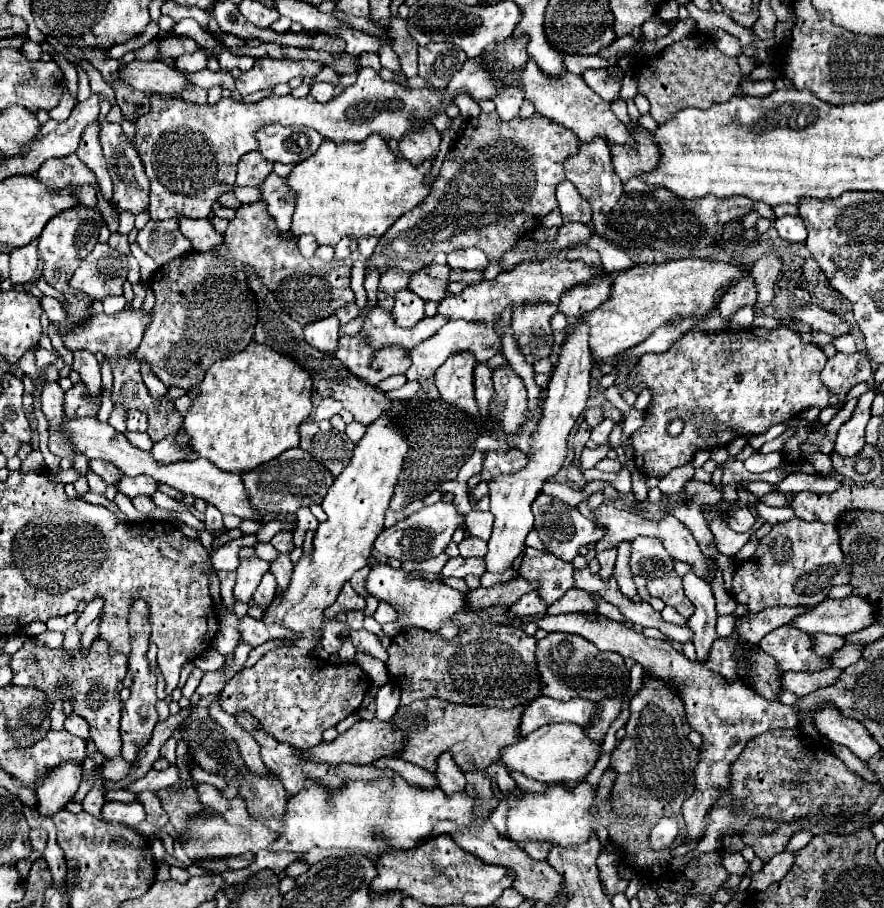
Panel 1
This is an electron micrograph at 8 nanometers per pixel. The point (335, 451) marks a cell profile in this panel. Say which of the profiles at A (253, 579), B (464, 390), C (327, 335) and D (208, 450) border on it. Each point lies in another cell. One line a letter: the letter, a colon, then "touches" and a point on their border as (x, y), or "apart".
A: apart
B: apart
C: apart
D: touches (299, 433)

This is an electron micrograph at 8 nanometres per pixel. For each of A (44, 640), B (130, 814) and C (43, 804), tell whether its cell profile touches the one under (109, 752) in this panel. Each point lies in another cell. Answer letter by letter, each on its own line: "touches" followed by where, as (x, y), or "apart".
A: touches (45, 646)
B: apart
C: apart

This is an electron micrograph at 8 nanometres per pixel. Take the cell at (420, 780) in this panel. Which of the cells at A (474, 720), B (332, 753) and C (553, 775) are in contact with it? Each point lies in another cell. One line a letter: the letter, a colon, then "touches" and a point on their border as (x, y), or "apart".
A: touches (414, 764)
B: touches (382, 756)
C: apart

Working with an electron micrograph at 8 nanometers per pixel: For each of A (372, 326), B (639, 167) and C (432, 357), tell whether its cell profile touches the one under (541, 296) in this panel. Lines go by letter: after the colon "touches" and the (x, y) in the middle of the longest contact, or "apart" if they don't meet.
A: touches (442, 317)
B: apart
C: touches (471, 322)

